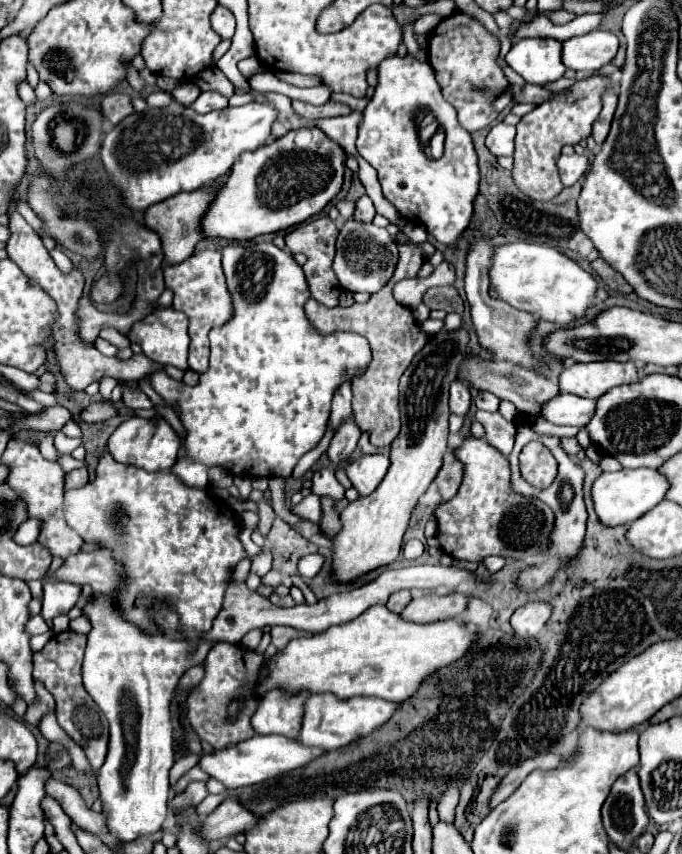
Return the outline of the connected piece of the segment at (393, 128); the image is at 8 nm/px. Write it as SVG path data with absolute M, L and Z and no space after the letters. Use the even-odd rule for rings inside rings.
M393 56L391 60L383 60L379 66L379 84L375 88L375 94L367 108L363 110L363 120L359 124L359 136L357 136L357 154L365 158L379 174L379 182L383 188L383 196L401 212L407 220L419 220L427 232L443 246L455 248L465 228L471 224L473 218L473 202L479 194L479 166L477 166L477 152L473 148L471 134L465 132L459 122L455 108L441 96L441 88L433 76L433 68L429 64L417 62L415 58L399 58ZM423 110L429 110L439 126L445 132L445 154L441 160L431 160L425 156L421 140L419 140L419 128L415 126L415 116Z

